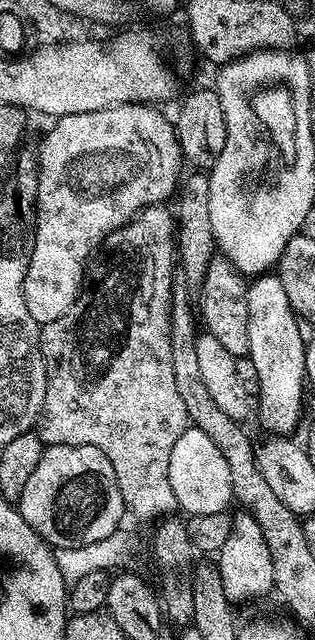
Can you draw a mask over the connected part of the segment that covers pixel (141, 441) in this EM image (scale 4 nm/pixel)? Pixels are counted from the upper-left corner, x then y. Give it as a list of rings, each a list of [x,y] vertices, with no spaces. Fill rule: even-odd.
[[[166,204],[151,205],[143,210],[134,219],[115,229],[110,233],[99,250],[103,253],[103,265],[99,269],[91,269],[91,281],[83,281],[83,286],[91,289],[91,317],[87,317],[87,309],[83,309],[83,301],[74,301],[56,321],[42,326],[39,330],[39,350],[43,356],[43,366],[47,382],[45,383],[45,399],[39,412],[37,432],[44,446],[48,445],[88,445],[97,447],[105,459],[113,467],[113,475],[117,475],[117,487],[121,491],[123,508],[128,514],[135,517],[143,517],[148,513],[154,519],[162,519],[174,514],[177,509],[177,502],[173,495],[171,486],[171,466],[169,455],[173,455],[173,443],[183,440],[183,433],[189,428],[185,403],[181,403],[181,394],[177,391],[177,382],[173,380],[173,359],[169,347],[169,319],[171,318],[171,284],[177,279],[177,248],[176,248],[176,218],[172,210]]]

